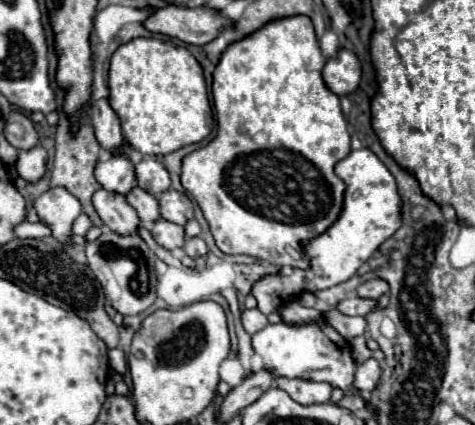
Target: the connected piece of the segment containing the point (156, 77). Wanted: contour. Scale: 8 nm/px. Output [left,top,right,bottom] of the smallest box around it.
[109,38,215,156]

